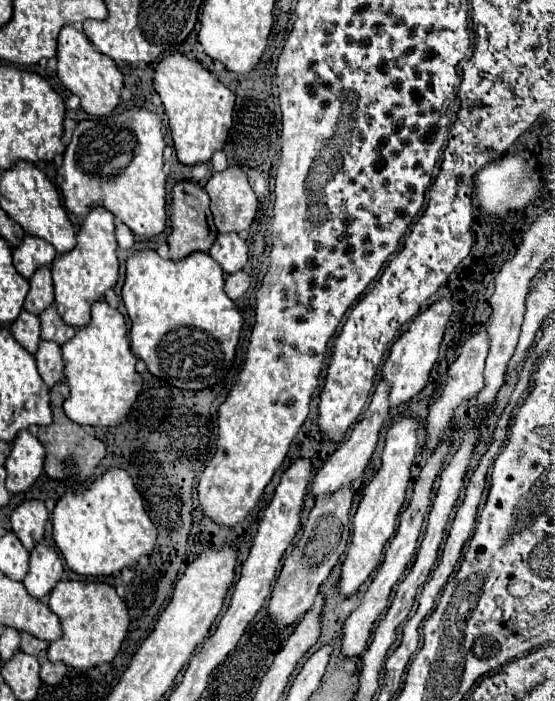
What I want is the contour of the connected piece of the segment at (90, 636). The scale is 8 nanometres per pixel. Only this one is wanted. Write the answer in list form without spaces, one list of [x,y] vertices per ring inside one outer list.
[[[61,580],[49,592],[49,608],[59,616],[63,636],[49,644],[49,660],[65,662],[75,668],[89,668],[109,662],[119,652],[129,626],[129,614],[125,602],[117,596],[115,588],[107,582],[81,582],[81,580]]]

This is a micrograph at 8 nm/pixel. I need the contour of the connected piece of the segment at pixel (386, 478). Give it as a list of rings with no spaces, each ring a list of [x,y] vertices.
[[[401,418],[387,432],[385,450],[381,456],[383,464],[379,472],[375,474],[375,478],[365,488],[359,508],[353,516],[353,538],[351,538],[351,546],[347,550],[347,558],[341,568],[341,578],[337,582],[337,592],[343,600],[353,596],[359,590],[359,586],[369,578],[369,574],[377,568],[385,542],[395,532],[395,518],[405,500],[405,488],[411,478],[409,470],[415,460],[415,452],[417,452],[417,422],[413,418]]]

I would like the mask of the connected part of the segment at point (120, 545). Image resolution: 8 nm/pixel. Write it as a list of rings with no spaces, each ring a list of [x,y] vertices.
[[[121,468],[99,474],[83,492],[65,492],[51,514],[53,540],[67,566],[83,576],[111,576],[131,566],[143,554],[151,554],[157,530],[149,520],[143,498],[135,490],[131,476]]]

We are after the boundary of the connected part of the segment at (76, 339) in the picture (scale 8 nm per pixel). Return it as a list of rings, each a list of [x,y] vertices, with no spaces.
[[[97,300],[91,306],[91,320],[89,324],[77,328],[75,336],[71,340],[67,340],[61,346],[61,354],[63,354],[63,364],[65,364],[65,380],[69,384],[69,398],[63,402],[63,410],[65,414],[77,422],[77,424],[89,424],[89,426],[117,426],[121,422],[125,422],[137,394],[141,392],[141,376],[135,372],[135,356],[129,350],[127,344],[127,326],[125,326],[125,318],[119,310],[111,308],[105,300]]]

